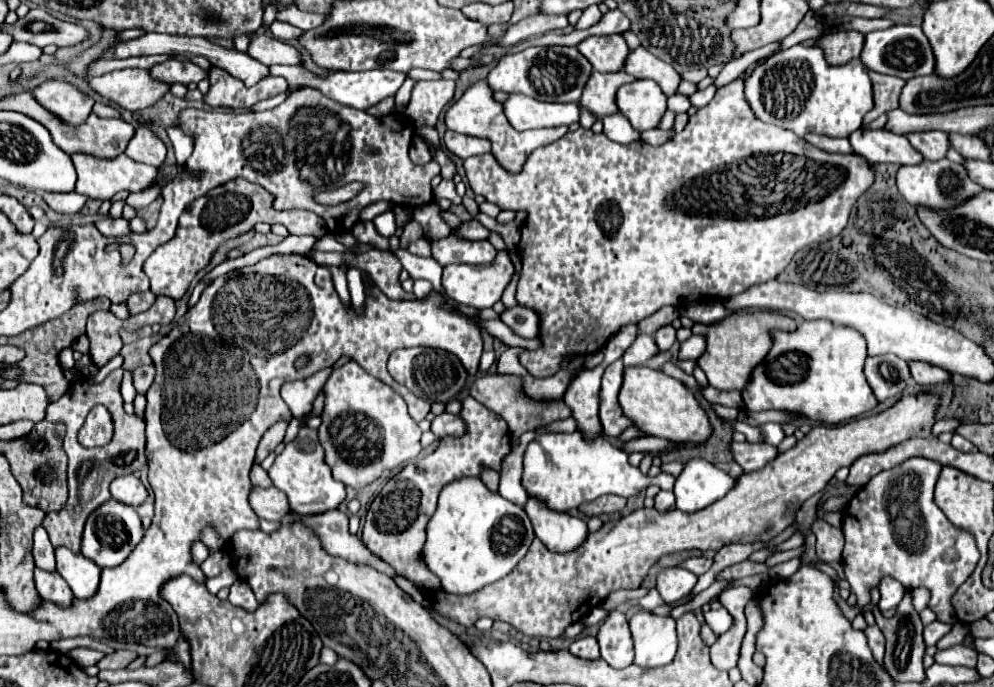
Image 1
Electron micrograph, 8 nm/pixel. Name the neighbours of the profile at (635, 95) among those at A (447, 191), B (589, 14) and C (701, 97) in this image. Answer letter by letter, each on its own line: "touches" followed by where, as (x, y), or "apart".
A: apart
B: apart
C: apart

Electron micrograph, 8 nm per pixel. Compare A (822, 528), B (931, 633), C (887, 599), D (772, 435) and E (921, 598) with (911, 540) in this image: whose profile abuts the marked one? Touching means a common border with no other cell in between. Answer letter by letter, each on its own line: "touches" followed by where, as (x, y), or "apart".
A: touches (843, 544)
B: touches (943, 621)
C: touches (894, 579)
D: apart
E: touches (928, 591)

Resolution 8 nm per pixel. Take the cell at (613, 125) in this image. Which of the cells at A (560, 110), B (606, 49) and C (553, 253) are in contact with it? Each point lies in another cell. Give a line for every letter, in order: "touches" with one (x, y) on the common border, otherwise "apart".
A: apart
B: apart
C: touches (617, 141)

